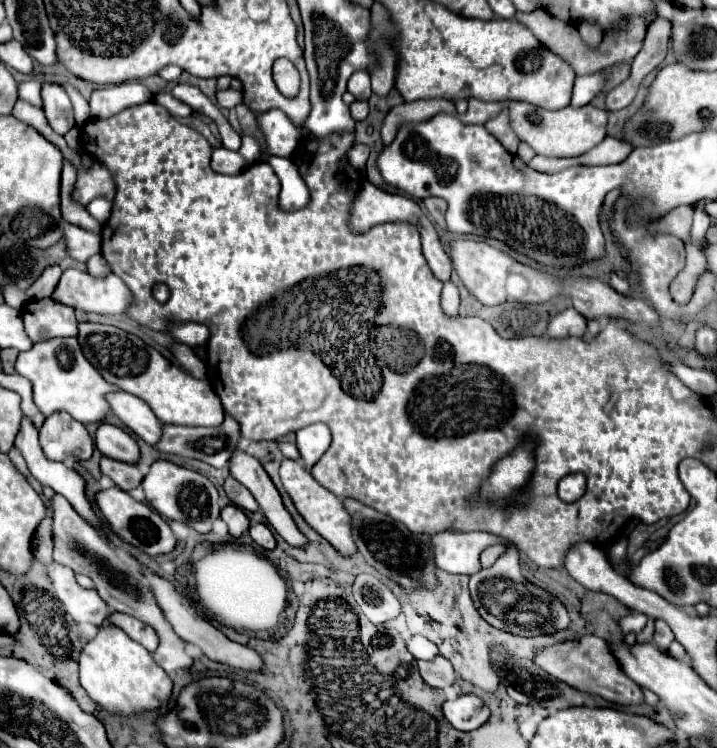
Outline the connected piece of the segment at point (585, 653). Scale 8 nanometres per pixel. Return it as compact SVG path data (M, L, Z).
M584 636L580 640L562 642L562 644L544 648L538 652L534 662L540 668L544 668L550 676L566 682L568 686L572 686L580 692L594 692L610 702L616 702L616 704L642 704L644 702L640 686L626 676L620 662L612 654L612 648L602 638Z

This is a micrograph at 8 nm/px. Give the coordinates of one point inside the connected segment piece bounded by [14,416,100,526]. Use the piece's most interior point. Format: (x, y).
(64, 480)

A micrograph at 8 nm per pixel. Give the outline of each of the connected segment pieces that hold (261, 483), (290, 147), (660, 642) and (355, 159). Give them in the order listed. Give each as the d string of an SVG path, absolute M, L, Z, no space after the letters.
M236 448L229 462L230 475L244 484L258 506L262 508L268 524L294 548L302 548L308 544L308 538L298 532L298 526L290 518L290 512L284 508L280 492L272 484L270 476L264 472L262 464L254 458L248 456L244 451Z
M270 110L256 118L268 144L268 152L264 154L264 160L268 160L270 156L290 158L300 142L298 128L280 110Z
M656 620L656 632L654 632L654 644L658 648L668 648L670 642L674 640L674 634L672 630L662 622L662 620Z
M354 144L350 150L348 150L348 160L350 164L358 170L358 172L364 172L364 164L368 160L368 146L364 144Z

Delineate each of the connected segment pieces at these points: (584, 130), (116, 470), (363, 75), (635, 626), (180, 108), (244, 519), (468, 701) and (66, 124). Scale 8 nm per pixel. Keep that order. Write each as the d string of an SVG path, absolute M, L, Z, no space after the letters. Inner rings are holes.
M508 102L510 128L516 132L520 142L526 142L538 156L580 156L600 144L606 138L606 110L596 106L562 108L556 112L534 108L526 102Z
M102 458L100 470L102 470L102 474L110 476L120 490L126 490L126 492L132 490L132 488L138 488L142 478L144 478L142 472L138 470L138 466L118 462L118 460L112 460L112 458Z
M358 70L348 80L348 92L354 94L356 100L368 100L372 95L371 79L366 70Z
M632 612L632 614L628 614L628 616L624 616L618 624L620 624L620 630L622 630L622 634L626 636L626 634L630 634L630 632L634 632L634 634L638 634L642 628L644 628L644 624L646 624L646 616L644 614L640 614L640 612Z
M161 92L155 96L155 100L160 100L160 104L174 116L174 118L184 118L184 116L190 116L192 110L190 106L182 104L180 100L176 100L169 92Z
M226 506L226 508L222 510L222 520L228 524L228 532L230 532L230 536L234 536L234 538L242 536L242 534L250 528L248 516L246 516L238 506Z
M464 694L464 696L458 696L454 700L446 700L442 706L442 712L444 712L444 718L456 730L462 730L462 732L476 730L490 716L490 710L474 694Z
M42 84L42 110L48 124L58 134L66 134L74 126L74 112L66 90L58 84Z

